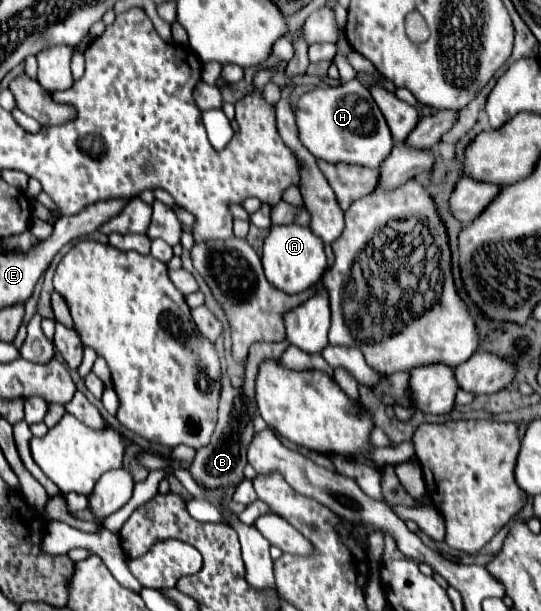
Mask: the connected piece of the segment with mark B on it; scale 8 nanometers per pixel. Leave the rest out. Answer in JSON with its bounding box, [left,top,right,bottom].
[189,340,289,488]

